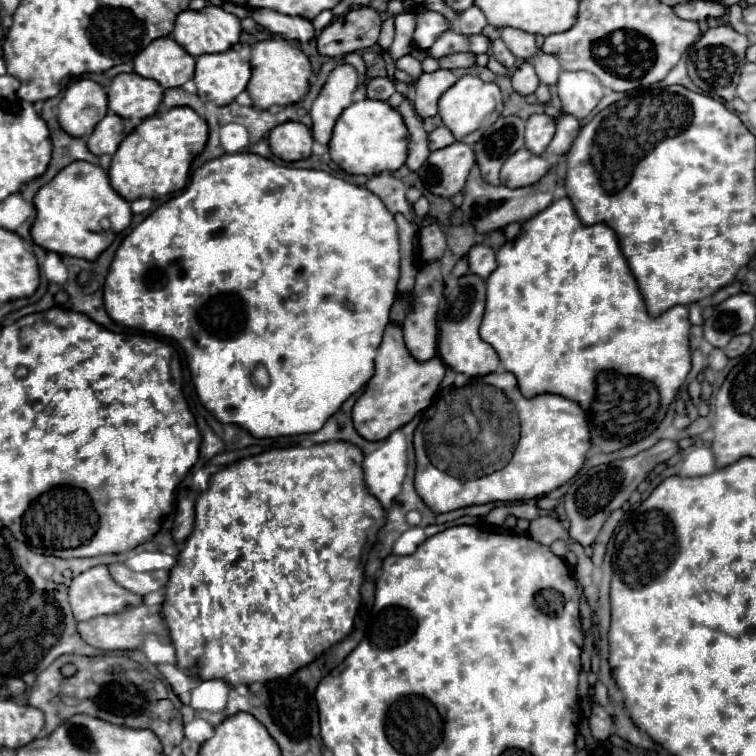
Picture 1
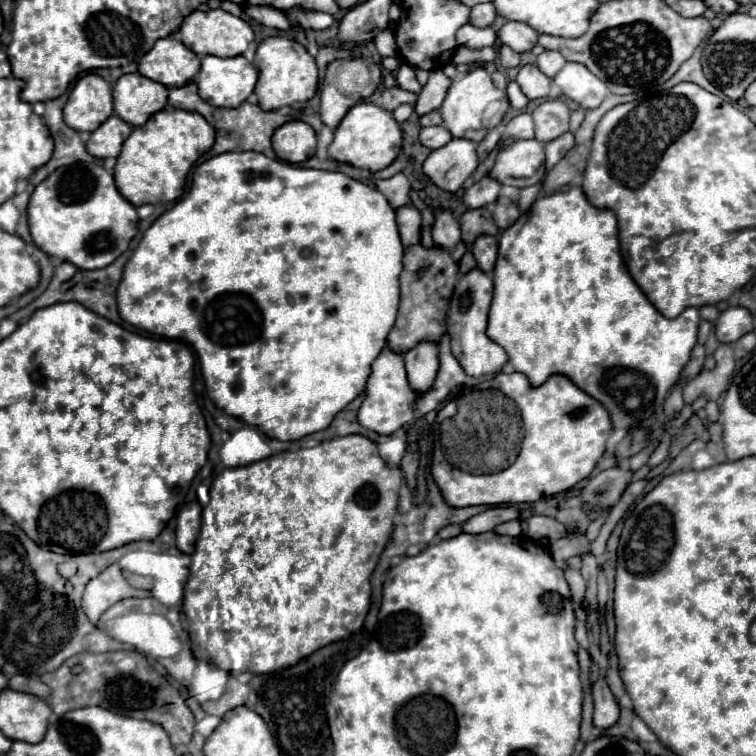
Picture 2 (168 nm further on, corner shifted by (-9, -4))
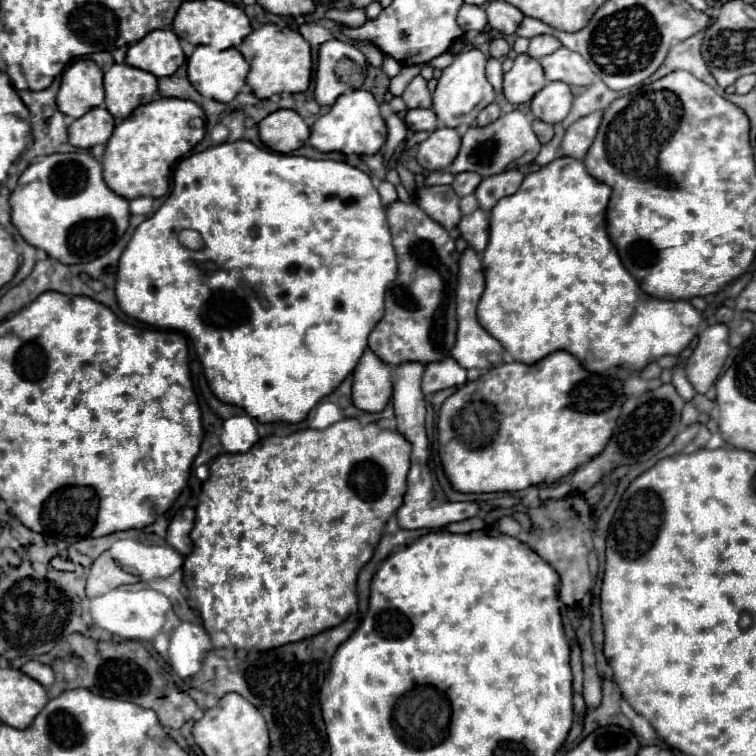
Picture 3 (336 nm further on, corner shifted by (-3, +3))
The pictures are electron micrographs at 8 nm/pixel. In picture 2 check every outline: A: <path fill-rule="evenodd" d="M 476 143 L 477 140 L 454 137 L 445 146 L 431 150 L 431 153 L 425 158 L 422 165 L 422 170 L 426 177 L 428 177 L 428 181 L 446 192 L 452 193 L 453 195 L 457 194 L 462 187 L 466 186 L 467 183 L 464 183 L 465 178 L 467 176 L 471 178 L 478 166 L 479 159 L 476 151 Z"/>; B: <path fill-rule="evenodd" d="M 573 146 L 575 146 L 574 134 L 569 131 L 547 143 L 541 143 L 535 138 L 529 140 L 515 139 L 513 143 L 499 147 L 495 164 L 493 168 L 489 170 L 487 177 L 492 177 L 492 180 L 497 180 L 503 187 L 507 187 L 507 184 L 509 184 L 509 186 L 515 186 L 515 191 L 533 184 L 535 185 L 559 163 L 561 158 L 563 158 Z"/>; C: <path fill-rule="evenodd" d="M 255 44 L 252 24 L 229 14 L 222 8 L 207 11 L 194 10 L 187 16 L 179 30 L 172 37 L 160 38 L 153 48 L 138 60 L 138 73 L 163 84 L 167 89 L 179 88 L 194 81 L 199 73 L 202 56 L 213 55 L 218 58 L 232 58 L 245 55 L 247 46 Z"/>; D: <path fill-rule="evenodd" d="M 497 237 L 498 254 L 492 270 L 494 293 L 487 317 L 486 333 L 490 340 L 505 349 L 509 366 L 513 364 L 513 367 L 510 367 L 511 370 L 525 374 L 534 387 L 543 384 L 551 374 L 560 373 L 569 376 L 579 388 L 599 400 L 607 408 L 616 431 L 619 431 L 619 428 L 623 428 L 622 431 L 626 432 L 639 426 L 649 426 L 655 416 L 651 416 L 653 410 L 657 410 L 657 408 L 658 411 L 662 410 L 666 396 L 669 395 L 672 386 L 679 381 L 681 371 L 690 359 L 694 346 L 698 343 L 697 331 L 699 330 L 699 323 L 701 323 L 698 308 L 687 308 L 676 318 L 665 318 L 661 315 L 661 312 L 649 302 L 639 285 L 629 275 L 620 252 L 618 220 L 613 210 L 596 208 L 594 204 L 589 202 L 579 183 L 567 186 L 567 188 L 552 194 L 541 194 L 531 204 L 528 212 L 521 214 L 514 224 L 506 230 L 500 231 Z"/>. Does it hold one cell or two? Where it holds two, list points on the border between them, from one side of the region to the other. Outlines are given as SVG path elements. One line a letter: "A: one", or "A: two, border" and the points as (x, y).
A: one
B: two, border (544, 143), (544, 171), (546, 173)
C: two, border (172, 37), (178, 39), (199, 57)
D: one

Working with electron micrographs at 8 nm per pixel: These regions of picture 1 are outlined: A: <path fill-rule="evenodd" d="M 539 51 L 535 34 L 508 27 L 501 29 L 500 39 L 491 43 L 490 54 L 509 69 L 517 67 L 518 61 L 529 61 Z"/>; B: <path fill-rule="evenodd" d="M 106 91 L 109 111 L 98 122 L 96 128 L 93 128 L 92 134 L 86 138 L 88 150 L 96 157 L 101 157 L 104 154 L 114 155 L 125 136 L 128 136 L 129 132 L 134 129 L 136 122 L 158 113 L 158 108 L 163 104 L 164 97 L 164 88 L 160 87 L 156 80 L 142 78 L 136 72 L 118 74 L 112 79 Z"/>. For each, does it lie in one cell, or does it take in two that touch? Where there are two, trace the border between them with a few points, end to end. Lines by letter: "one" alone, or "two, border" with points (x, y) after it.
A: two, border (500, 39), (508, 49), (518, 60)
B: two, border (108, 112), (116, 113), (135, 122)

